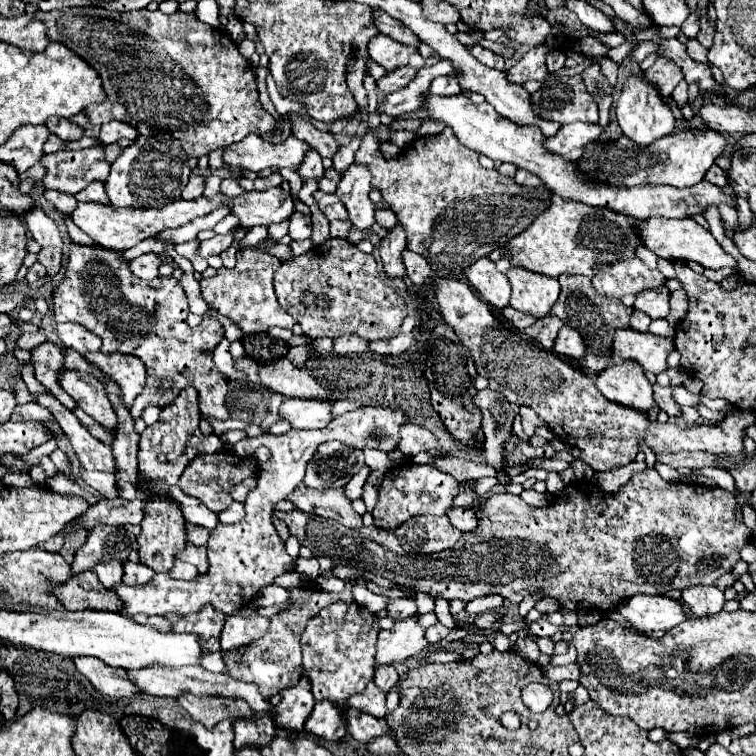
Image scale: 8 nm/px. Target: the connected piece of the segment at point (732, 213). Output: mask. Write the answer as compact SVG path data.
M722 204L718 207L720 217L724 223L724 233L727 237L731 237L735 227L738 225L737 210L726 204Z

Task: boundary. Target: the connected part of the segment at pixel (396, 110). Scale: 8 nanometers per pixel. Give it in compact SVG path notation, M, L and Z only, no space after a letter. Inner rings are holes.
M441 59L433 67L423 67L423 69L419 69L417 77L409 81L407 87L403 87L401 91L389 93L385 97L385 103L381 107L377 107L377 111L387 113L391 117L399 117L403 113L421 109L421 95L425 95L425 91L429 91L429 83L433 81L433 77L441 77L441 75L457 77L459 71L453 67L453 63L449 63L449 59Z

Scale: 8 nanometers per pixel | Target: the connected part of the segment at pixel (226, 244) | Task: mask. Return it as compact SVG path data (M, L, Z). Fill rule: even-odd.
M233 227L229 233L225 235L213 235L211 239L207 241L201 241L199 245L199 253L203 257L209 257L209 255L219 255L223 251L227 251L231 245L233 245L233 237L235 237L235 231L241 229L241 227Z

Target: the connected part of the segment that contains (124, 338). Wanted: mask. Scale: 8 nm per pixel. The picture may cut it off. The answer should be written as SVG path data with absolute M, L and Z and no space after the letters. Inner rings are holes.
M69 243L69 259L65 269L65 279L53 287L53 315L57 323L73 321L89 329L91 333L103 339L101 351L105 353L129 353L139 357L147 367L147 385L145 391L131 405L131 417L139 419L149 405L165 407L169 405L181 389L193 385L199 391L199 409L205 417L215 417L221 421L229 419L229 409L225 405L229 379L213 363L213 351L219 341L225 337L223 325L215 319L204 317L195 327L187 325L187 297L181 283L175 277L155 277L153 281L143 281L133 275L129 261L123 259L123 251L109 251L101 245L81 245Z

